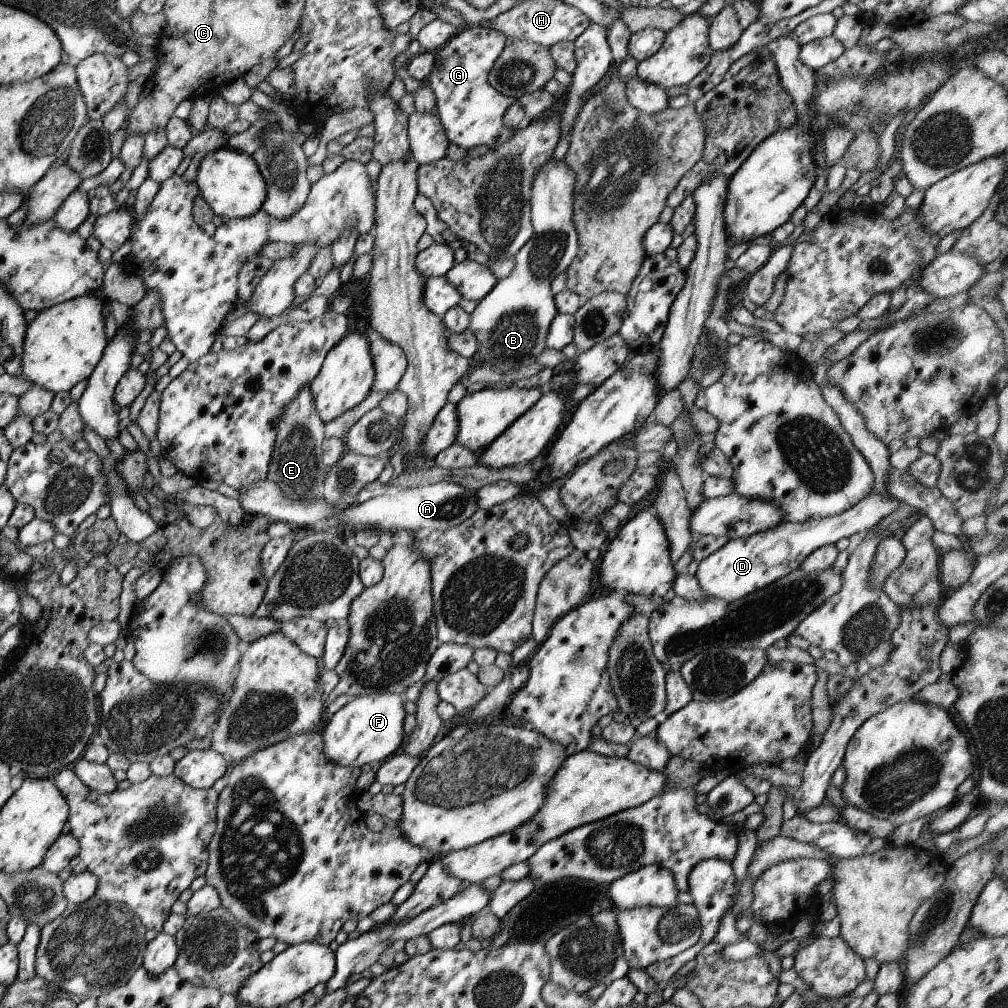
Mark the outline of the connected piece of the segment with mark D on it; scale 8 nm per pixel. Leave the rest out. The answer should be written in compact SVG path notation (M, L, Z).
M869 493L838 515L809 519L802 523L781 522L749 537L728 539L721 548L698 562L693 576L707 598L736 601L799 569L803 559L820 546L833 545L839 538L871 530L881 518L891 514L898 506L899 501L889 494Z

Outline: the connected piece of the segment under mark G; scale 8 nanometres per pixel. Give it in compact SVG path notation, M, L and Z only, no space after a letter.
M472 25L458 31L446 45L433 52L435 68L428 74L424 84L433 91L435 114L449 143L467 150L473 146L494 147L509 140L513 130L503 126L501 118L505 109L513 102L518 102L523 108L524 122L540 119L543 113L556 109L557 96L544 89L514 99L503 96L489 86L486 81L489 69L504 46L503 34L495 29Z

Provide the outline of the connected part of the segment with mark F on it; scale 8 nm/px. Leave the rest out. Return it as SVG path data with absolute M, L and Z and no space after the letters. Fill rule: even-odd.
M371 693L352 697L337 712L324 719L319 733L323 754L342 767L360 768L369 762L382 762L405 743L403 734L404 696L402 694Z

